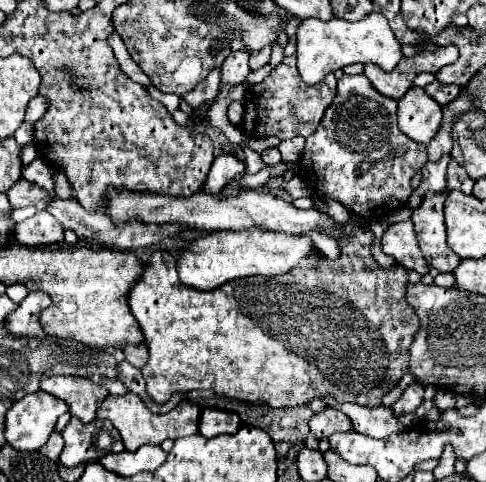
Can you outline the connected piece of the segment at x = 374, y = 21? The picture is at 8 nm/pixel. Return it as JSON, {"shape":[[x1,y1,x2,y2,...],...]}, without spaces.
{"shape":[[370,14,358,22,346,22,340,18,332,18,328,22,318,18,306,18,296,30,296,46,298,72,306,84,318,84,328,72,340,70,354,62,372,62,390,72,402,58,400,42,390,30,390,24,386,24,386,18,378,14]]}

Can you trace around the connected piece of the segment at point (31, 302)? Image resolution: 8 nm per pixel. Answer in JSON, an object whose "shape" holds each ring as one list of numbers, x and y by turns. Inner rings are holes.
{"shape":[[30,292,16,310,12,310,6,316,4,328,6,332,10,332,12,336,26,336,26,338,38,338,44,340,44,332,42,326,38,324,38,314,40,310,50,306,50,296,42,294,42,292]]}

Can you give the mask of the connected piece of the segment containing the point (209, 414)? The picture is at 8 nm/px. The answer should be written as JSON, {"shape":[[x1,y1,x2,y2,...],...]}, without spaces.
{"shape":[[204,408,200,414,198,432,206,438,214,438,220,434,234,434,240,428,240,418,234,412]]}

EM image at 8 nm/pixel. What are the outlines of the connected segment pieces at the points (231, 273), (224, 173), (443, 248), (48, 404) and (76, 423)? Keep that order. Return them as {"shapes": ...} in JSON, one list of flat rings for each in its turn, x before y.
{"shapes":[[[222,230,210,232,210,236,198,238,190,244,188,250,178,258,180,280,198,290,214,290,224,282,246,276,282,276,288,270,296,268,302,258,310,258,316,252,316,246,308,236,290,236,278,232,262,232,262,230]],[[232,154,218,156,210,168,204,192,218,194,236,174,244,174,244,170,246,170,246,162,238,160,236,156,232,156]],[[426,192,422,204,412,210,412,222,418,238,418,246,422,250,422,256,430,266,434,266,438,272,452,272,460,258,450,252,450,246,446,244,446,226,444,226,444,202,446,192]],[[42,390,26,394,22,400,14,402,6,414,6,442,14,450,38,450,42,444,46,444,56,426,56,420,64,412,68,412,68,404,56,396,50,396]],[[70,418,68,426,62,430,64,450,60,462,64,466,94,464,110,452,122,452,124,444,118,430,108,420,92,420,84,424,78,418]]]}

